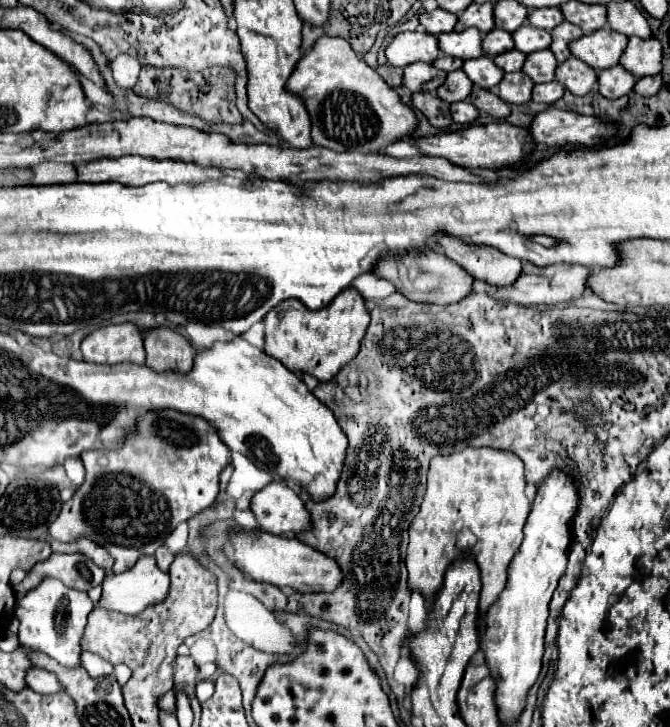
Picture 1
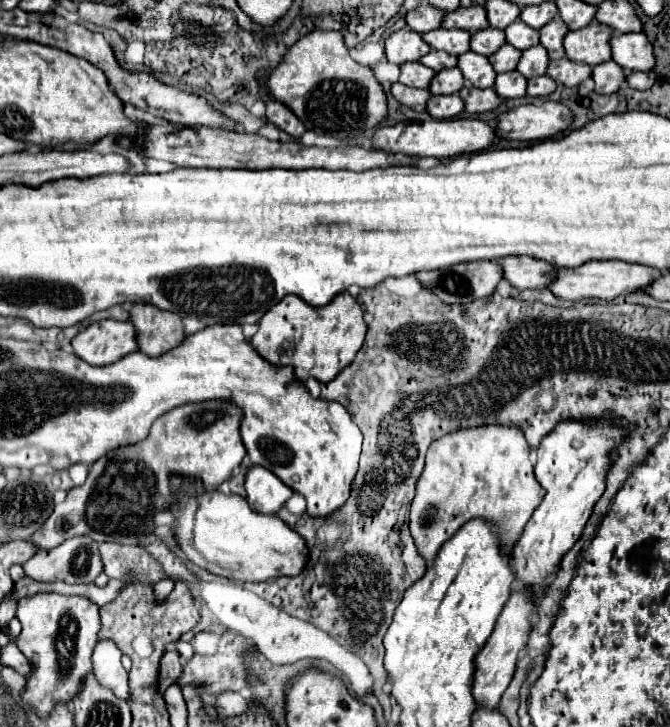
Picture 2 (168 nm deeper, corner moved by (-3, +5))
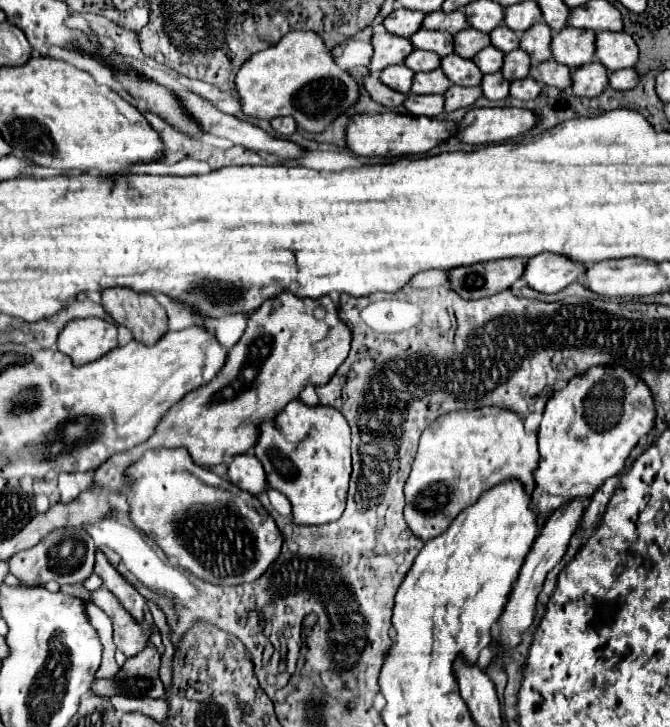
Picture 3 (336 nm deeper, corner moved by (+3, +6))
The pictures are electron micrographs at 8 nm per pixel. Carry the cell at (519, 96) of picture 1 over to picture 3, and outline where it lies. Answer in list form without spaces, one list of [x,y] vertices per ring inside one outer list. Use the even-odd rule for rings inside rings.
[[[490,73],[490,75],[484,75],[482,77],[482,95],[490,101],[500,101],[500,99],[506,99],[508,97],[508,91],[510,91],[510,81],[506,81],[502,77],[502,73]]]

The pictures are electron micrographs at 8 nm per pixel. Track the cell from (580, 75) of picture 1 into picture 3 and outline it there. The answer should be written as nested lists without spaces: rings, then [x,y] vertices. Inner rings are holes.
[[[548,59],[548,61],[538,63],[538,65],[532,63],[530,65],[530,75],[538,83],[542,83],[542,85],[546,85],[546,87],[558,87],[562,91],[572,85],[572,73],[570,73],[570,69],[564,67],[564,65],[560,65],[560,63],[556,63],[554,59]]]

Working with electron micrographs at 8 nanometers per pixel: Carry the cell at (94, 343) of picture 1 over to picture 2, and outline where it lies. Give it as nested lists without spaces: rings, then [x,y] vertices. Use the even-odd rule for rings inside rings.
[[[102,320],[98,324],[92,322],[72,340],[72,348],[74,354],[88,364],[112,364],[138,350],[136,328],[130,322],[118,320]]]

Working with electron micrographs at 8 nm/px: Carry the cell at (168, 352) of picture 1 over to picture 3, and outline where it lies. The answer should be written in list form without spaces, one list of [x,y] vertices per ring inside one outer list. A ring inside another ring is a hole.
[[[104,289],[102,307],[118,325],[128,327],[140,343],[152,345],[166,333],[166,311],[150,293],[136,293],[132,289]]]

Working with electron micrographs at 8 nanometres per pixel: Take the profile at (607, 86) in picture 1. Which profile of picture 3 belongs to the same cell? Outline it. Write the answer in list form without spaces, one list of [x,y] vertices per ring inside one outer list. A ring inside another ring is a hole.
[[[592,61],[572,73],[572,91],[576,97],[598,97],[608,85],[608,71],[602,63]]]

